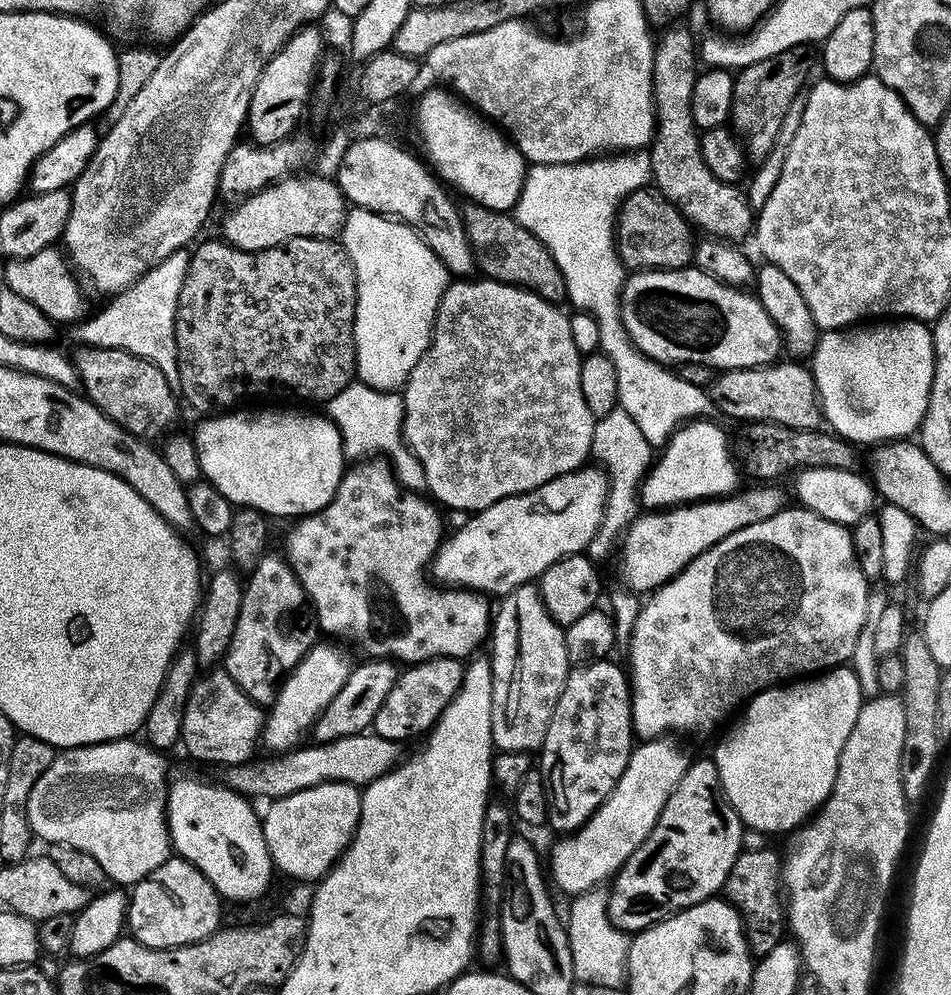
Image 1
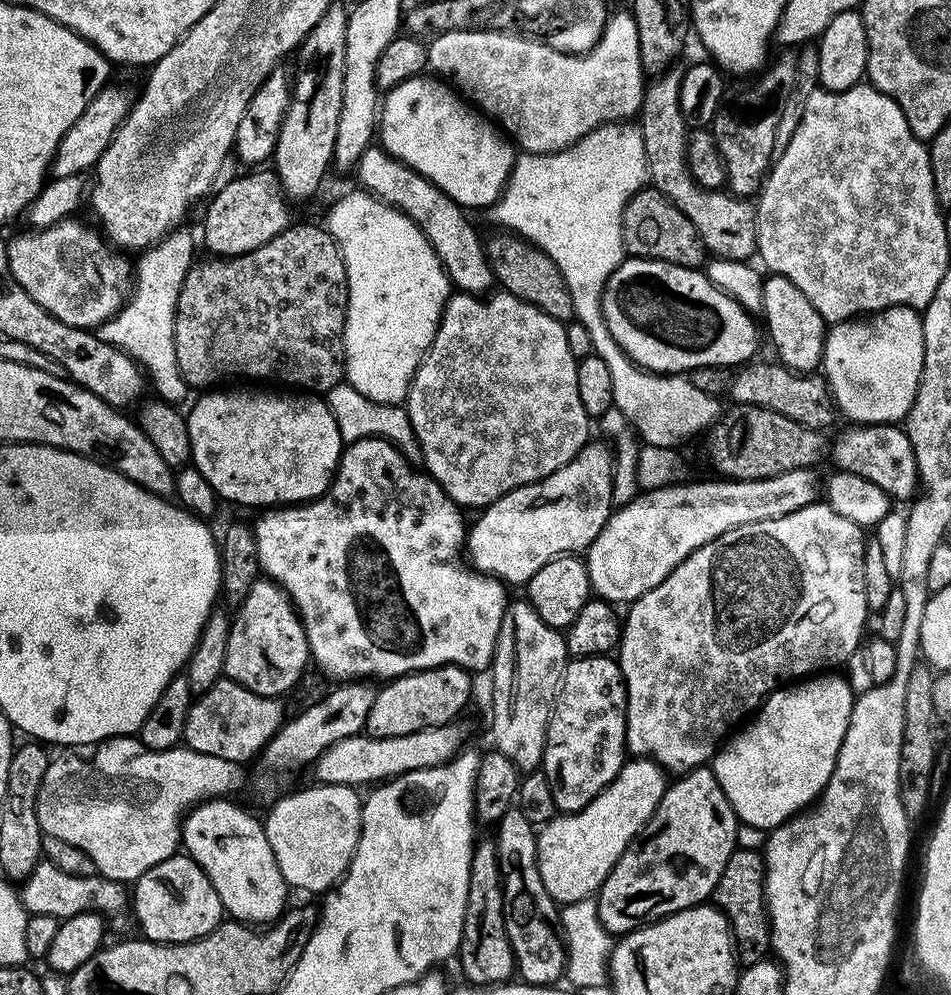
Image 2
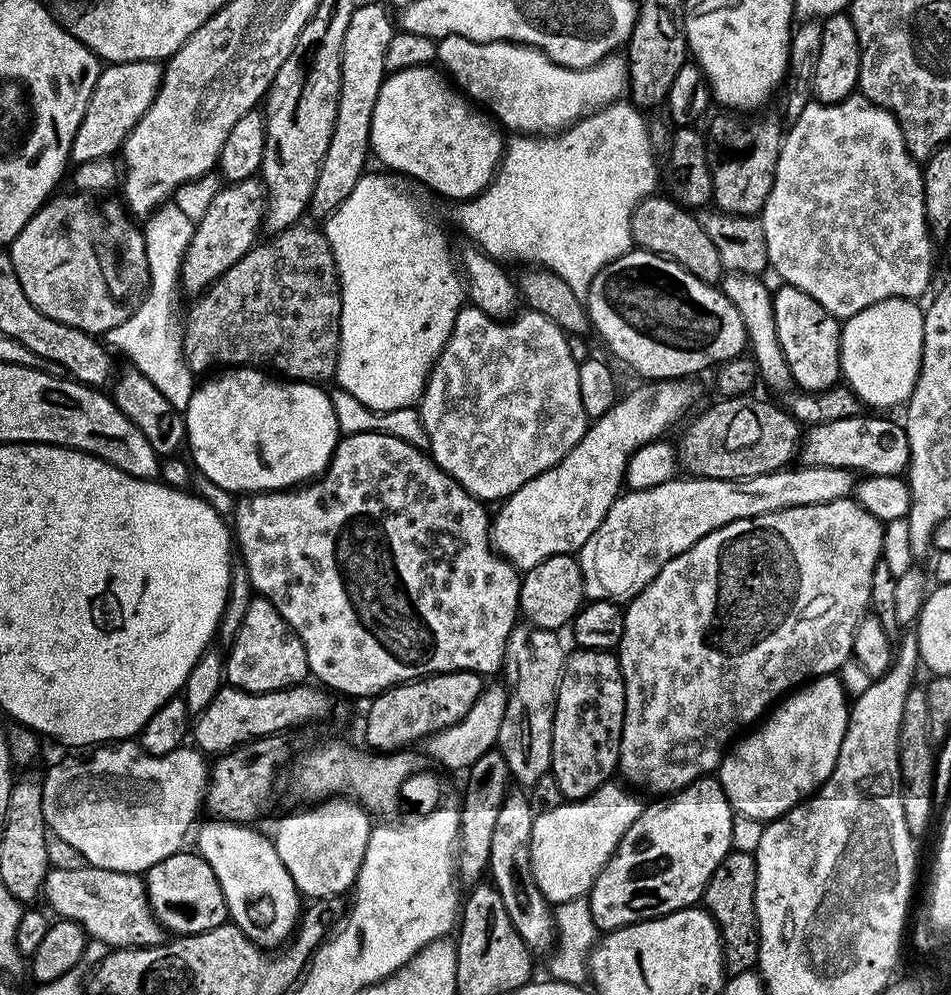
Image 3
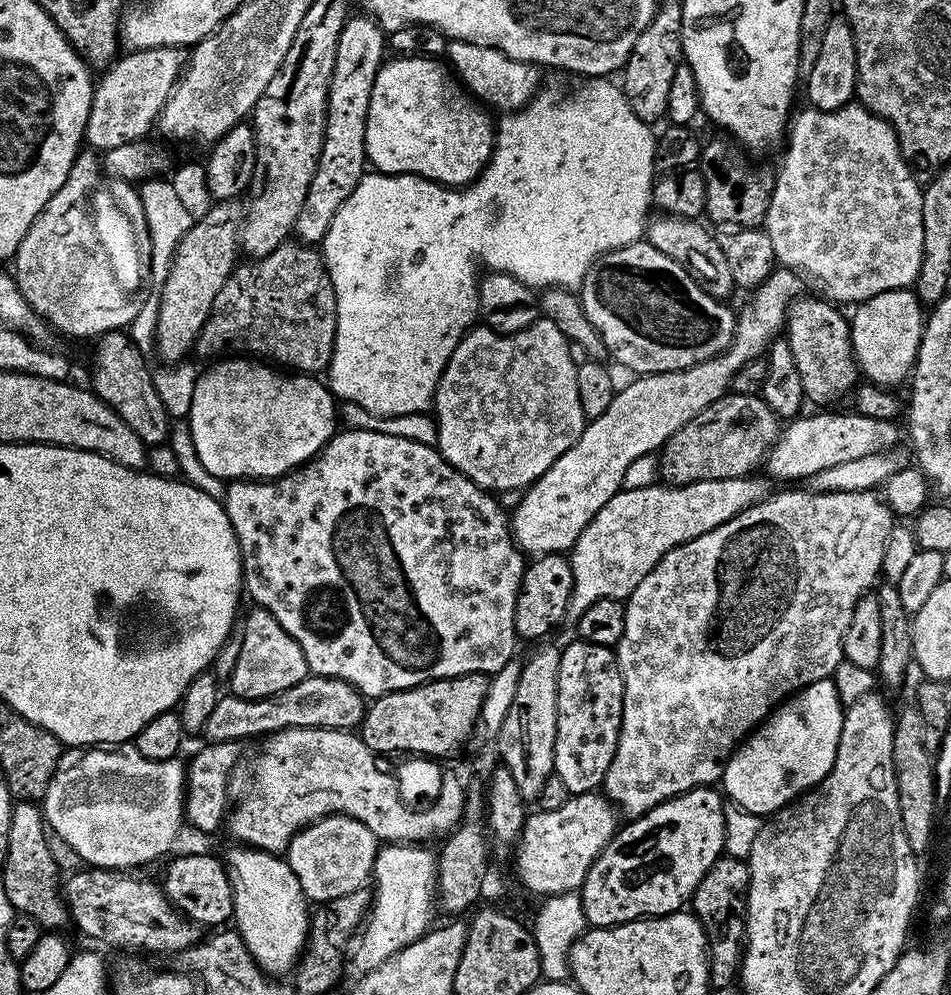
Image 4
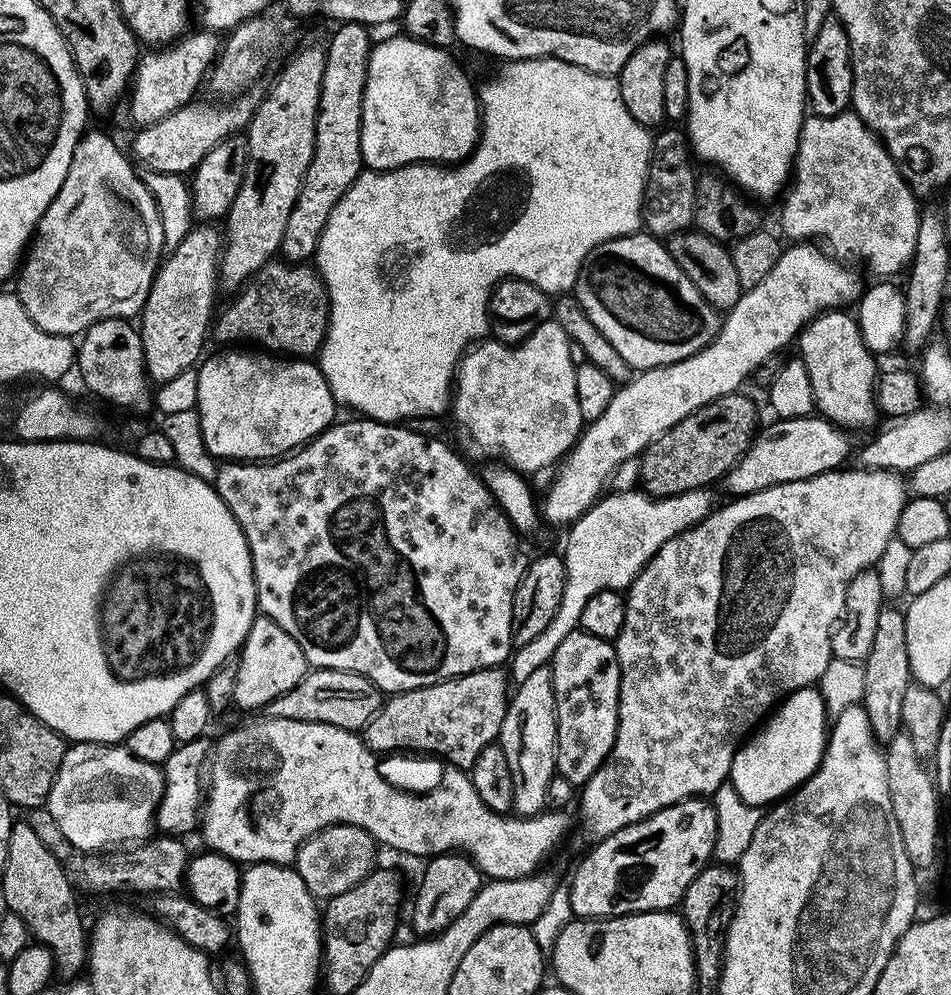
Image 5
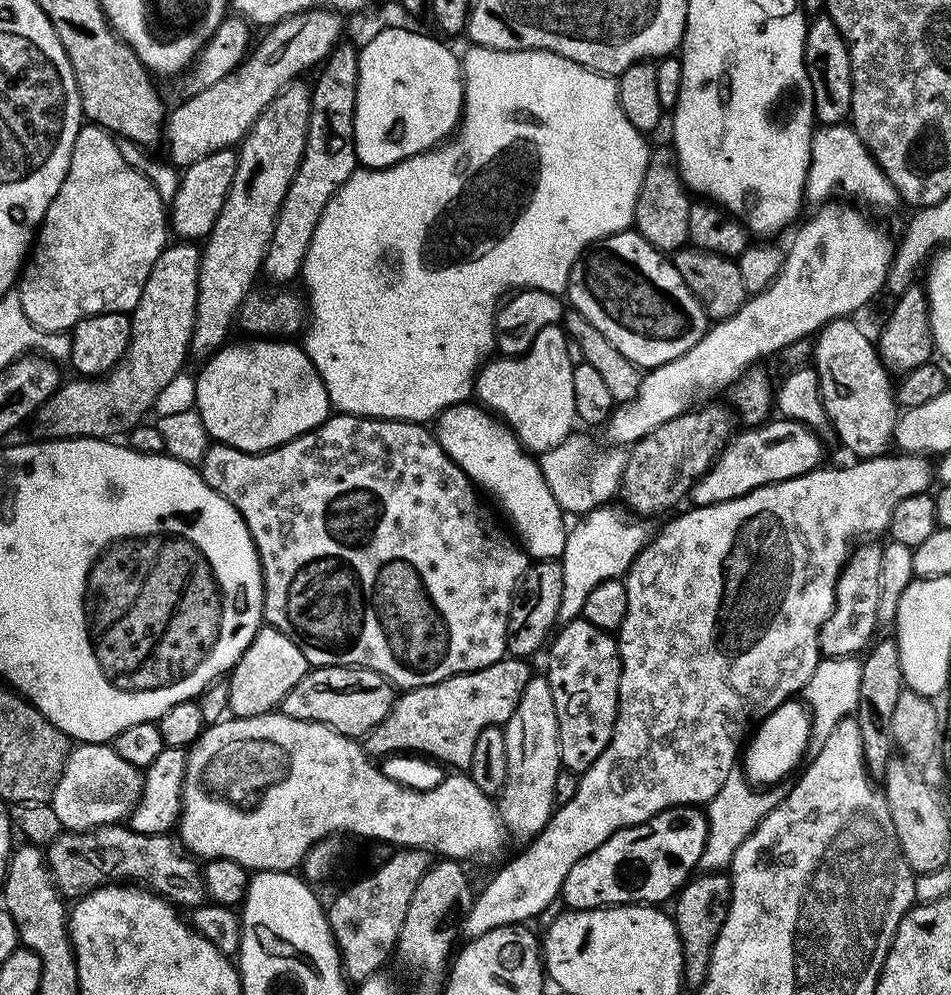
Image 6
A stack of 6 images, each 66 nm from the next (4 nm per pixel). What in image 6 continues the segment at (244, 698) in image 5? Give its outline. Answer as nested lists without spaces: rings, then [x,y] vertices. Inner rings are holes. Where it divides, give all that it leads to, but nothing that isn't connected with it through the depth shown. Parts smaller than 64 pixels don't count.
[[[261,626],[256,631],[256,637],[252,639],[250,646],[242,654],[242,658],[238,658],[238,662],[227,677],[226,682],[230,686],[229,713],[233,717],[243,718],[266,714],[279,709],[280,704],[286,698],[286,694],[290,694],[290,690],[294,690],[294,686],[298,686],[298,682],[309,671],[310,665],[306,654],[302,654],[302,650],[298,650],[298,646],[294,646],[294,642],[290,642],[290,638],[286,638],[286,634],[282,634],[282,630]]]

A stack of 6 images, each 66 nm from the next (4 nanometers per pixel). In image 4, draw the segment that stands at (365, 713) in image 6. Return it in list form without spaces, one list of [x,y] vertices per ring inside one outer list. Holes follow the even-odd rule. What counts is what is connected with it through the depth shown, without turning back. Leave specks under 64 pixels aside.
[[[309,675],[302,682],[290,686],[290,690],[282,690],[273,696],[258,698],[257,700],[247,700],[241,696],[231,694],[221,695],[220,701],[214,706],[214,711],[210,713],[210,718],[206,721],[203,735],[211,743],[221,744],[222,742],[245,742],[251,736],[263,738],[270,732],[280,732],[283,728],[338,728],[341,730],[352,730],[359,725],[364,718],[366,707],[366,697],[354,685],[348,684],[345,680],[339,680],[333,676]]]

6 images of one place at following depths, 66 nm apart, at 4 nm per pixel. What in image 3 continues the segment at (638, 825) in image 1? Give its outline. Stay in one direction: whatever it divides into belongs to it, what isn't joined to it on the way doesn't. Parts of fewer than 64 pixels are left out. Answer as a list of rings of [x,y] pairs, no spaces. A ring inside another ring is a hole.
[[[609,782],[603,784],[598,790],[594,790],[585,800],[569,800],[559,804],[554,810],[546,810],[546,814],[536,816],[532,827],[532,841],[530,842],[530,866],[534,874],[534,882],[538,890],[548,900],[549,905],[555,906],[562,902],[579,900],[587,897],[593,882],[598,878],[602,866],[614,854],[618,842],[634,826],[634,822],[640,816],[642,803],[632,792],[623,788],[623,783]]]

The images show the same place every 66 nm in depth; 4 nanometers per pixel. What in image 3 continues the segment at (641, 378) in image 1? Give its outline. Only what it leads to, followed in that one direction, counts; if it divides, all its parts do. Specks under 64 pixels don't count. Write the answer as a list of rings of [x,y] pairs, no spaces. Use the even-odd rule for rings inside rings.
[[[617,102],[607,104],[599,112],[591,112],[589,116],[577,120],[575,124],[565,128],[563,132],[513,135],[511,137],[513,140],[509,144],[507,141],[503,145],[500,167],[496,169],[496,175],[492,177],[491,184],[479,196],[473,196],[472,199],[463,201],[457,207],[460,208],[456,212],[457,226],[469,236],[470,239],[468,240],[483,251],[485,255],[499,262],[525,260],[523,262],[525,265],[548,268],[554,274],[558,274],[558,278],[562,278],[562,282],[566,282],[566,286],[570,286],[570,290],[574,290],[574,294],[578,294],[581,298],[587,297],[590,286],[594,282],[594,274],[598,274],[598,270],[602,270],[610,262],[614,262],[633,247],[630,218],[634,214],[638,201],[643,200],[646,196],[653,195],[657,191],[656,156],[654,154],[656,152],[649,136],[650,124],[649,121],[644,121],[644,116],[645,113],[631,103]]]

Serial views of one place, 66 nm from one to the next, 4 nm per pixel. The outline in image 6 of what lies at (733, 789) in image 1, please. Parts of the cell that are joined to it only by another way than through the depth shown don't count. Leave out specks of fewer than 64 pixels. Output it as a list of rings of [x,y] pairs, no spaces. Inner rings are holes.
[[[789,698],[782,706],[778,706],[778,710],[760,721],[751,733],[742,752],[744,779],[753,786],[776,786],[779,780],[786,779],[788,775],[791,777],[801,767],[805,759],[804,751],[809,751],[811,738],[812,717],[809,709],[799,699]]]

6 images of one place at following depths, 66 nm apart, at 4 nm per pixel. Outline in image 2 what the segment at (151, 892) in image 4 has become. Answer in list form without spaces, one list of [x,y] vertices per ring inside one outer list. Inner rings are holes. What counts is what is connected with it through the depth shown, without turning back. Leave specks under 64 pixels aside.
[[[47,862],[37,864],[36,869],[24,877],[22,887],[18,892],[20,903],[24,905],[24,911],[33,916],[50,914],[57,918],[67,918],[83,912],[109,914],[108,912],[122,911],[130,900],[125,885],[119,880],[107,880],[105,876],[99,874],[94,876],[66,874],[66,870],[58,870],[58,866]]]

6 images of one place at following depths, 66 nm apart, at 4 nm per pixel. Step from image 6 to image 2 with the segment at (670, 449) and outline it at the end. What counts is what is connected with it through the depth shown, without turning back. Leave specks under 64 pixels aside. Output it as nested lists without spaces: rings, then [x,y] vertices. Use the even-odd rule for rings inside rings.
[[[737,404],[729,407],[721,415],[720,419],[707,429],[708,436],[708,460],[717,468],[721,477],[730,480],[761,480],[762,478],[774,478],[783,472],[789,472],[795,468],[812,468],[820,459],[825,459],[830,444],[823,431],[807,428],[774,410],[759,408],[753,404]]]

